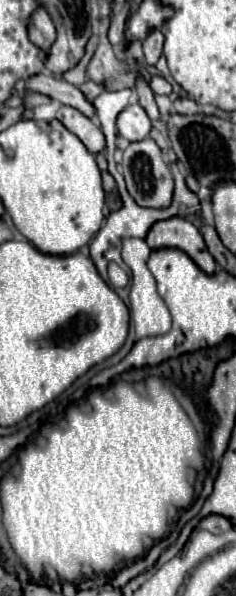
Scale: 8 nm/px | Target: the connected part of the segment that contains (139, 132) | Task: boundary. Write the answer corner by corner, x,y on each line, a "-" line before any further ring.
139,103
125,107
125,111
121,111
121,115
117,117
117,131
127,141
145,139
149,135
149,129
151,129
151,121

